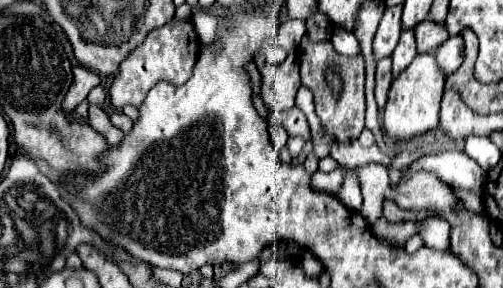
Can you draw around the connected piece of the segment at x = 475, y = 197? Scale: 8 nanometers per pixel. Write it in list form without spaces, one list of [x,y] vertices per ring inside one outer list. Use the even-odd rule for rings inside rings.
[[[457,190],[457,196],[465,202],[465,206],[473,212],[483,212],[483,196],[481,194],[473,194],[473,192],[465,192],[465,190]]]

